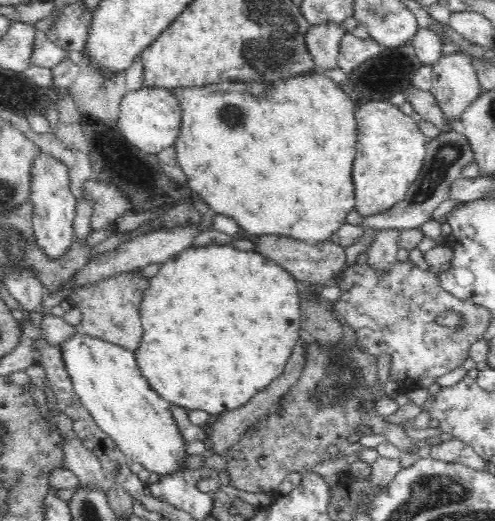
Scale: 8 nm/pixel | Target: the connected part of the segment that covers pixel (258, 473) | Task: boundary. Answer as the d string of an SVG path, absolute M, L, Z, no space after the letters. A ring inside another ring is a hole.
M342 332L339 340L332 343L323 341L305 341L303 370L299 380L279 401L279 408L266 417L259 419L253 427L229 448L227 456L227 473L229 485L237 490L249 493L269 493L278 487L291 473L305 474L313 471L315 466L331 460L343 450L347 438L355 432L363 436L381 434L404 454L417 454L413 450L414 441L407 436L403 425L393 422L379 410L379 400L383 399L383 380L379 380L377 357L359 344L361 339L356 332Z

